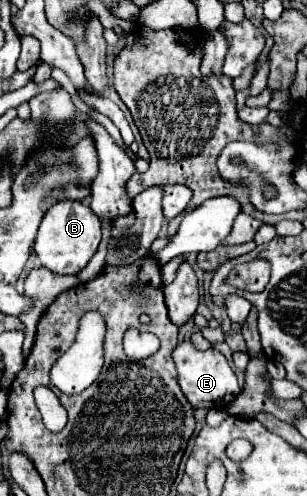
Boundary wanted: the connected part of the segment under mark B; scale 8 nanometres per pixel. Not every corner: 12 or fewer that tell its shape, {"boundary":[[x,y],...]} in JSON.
{"boundary":[[57,201],[35,253],[57,275],[77,275],[97,253],[101,221],[81,201]]}

